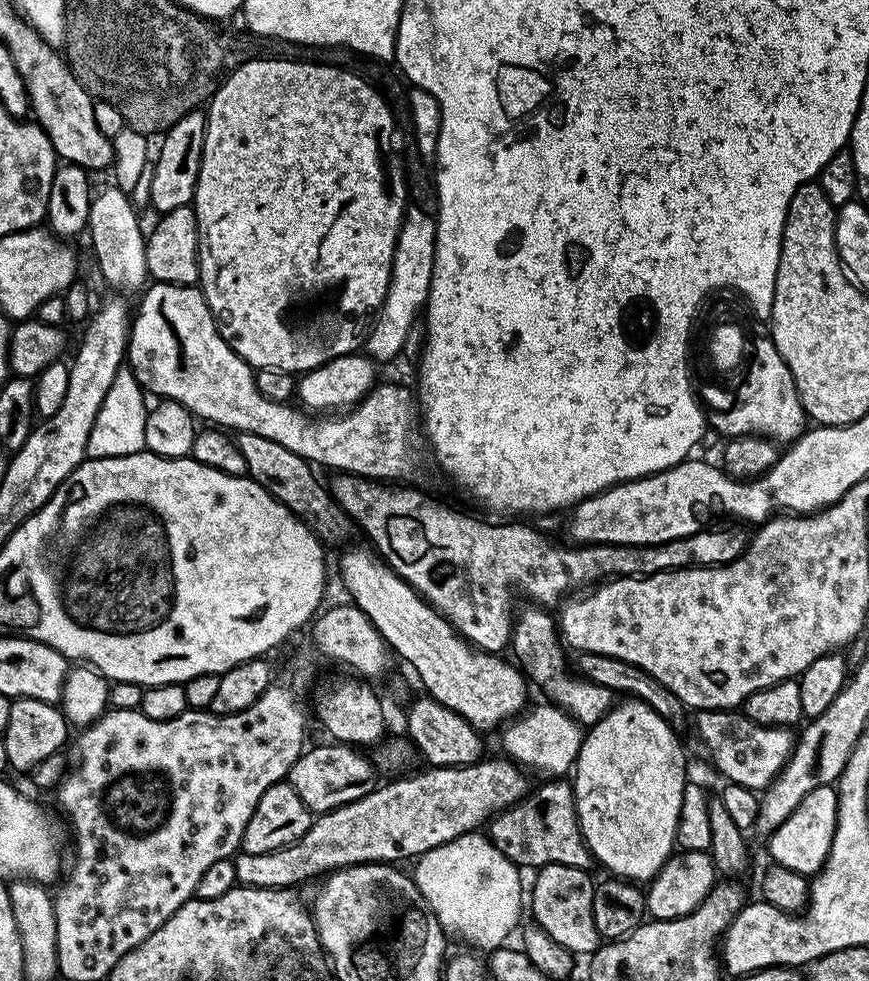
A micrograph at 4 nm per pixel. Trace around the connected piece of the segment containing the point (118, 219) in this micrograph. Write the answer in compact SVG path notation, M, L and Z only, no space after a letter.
M109 186L101 192L99 189L92 197L86 229L87 235L92 235L92 248L96 251L94 264L101 270L103 283L124 294L139 293L150 280L144 245L146 232L145 229L140 229L136 208L128 200L131 200L129 193L121 188Z

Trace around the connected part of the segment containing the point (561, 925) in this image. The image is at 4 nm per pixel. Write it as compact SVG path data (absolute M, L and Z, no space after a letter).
M547 864L535 873L536 881L532 884L531 919L558 946L566 946L574 954L591 954L600 947L602 938L594 926L594 880L582 868L565 864Z

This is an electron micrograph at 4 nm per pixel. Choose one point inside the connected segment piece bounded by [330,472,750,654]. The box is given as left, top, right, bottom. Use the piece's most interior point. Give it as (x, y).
(465, 568)

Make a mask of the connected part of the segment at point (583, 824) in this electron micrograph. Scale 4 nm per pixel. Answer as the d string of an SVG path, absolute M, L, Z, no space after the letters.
M624 698L597 724L591 725L580 741L580 752L570 780L576 799L576 821L593 861L613 877L651 882L677 847L678 814L682 810L684 785L689 783L690 776L684 761L684 748L672 728L675 727L646 702Z

